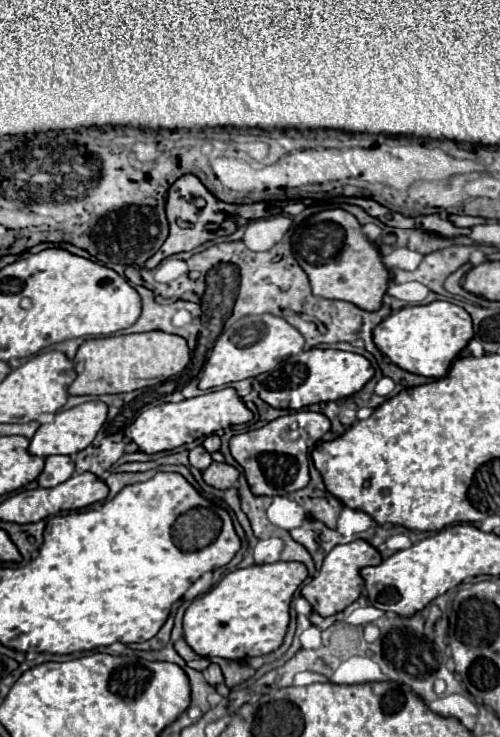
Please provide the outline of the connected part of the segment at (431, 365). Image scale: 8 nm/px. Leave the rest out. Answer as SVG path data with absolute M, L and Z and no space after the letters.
M435 300L425 306L405 306L387 316L373 330L375 346L389 356L393 364L427 378L443 378L451 368L451 360L455 360L455 356L469 344L471 338L471 316L461 306L445 300Z

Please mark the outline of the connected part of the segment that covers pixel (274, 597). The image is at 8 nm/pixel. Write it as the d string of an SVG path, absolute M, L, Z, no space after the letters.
M273 562L229 572L215 588L195 598L183 618L183 636L201 656L221 656L229 660L249 660L277 650L289 626L289 606L293 592L307 578L301 562Z

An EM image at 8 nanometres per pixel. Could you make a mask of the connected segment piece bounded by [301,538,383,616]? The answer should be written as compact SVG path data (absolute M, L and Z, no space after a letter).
M353 540L349 544L339 544L335 546L323 560L323 566L319 570L317 576L311 578L311 582L307 582L301 588L301 594L309 600L309 604L313 606L315 612L319 612L321 616L333 616L341 610L345 610L349 604L353 604L361 592L363 592L363 578L361 578L361 568L365 566L377 566L381 564L381 554L377 552L377 548L373 548L369 542L365 540Z

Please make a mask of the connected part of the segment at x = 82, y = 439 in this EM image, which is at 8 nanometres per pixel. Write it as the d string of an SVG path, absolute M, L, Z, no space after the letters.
M91 400L69 410L61 410L55 414L55 420L51 424L41 424L37 428L27 450L33 456L41 458L47 458L51 454L67 454L67 456L77 454L81 448L87 448L93 442L93 436L101 430L105 420L107 420L107 404L101 400Z

